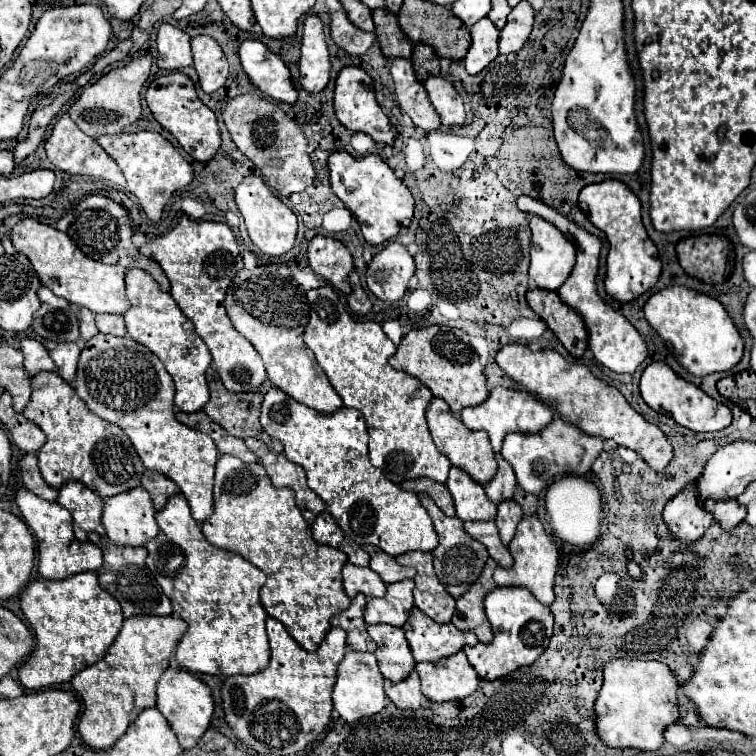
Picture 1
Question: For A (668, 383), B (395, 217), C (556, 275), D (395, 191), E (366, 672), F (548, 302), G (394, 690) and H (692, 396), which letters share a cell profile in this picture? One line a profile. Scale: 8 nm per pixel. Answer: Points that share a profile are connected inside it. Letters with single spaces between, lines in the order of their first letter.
A H
B D
C
E
F
G

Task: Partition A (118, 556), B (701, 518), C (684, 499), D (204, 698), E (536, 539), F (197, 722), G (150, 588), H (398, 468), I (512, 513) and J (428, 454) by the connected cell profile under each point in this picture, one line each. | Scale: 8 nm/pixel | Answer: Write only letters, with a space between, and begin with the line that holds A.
A G
B C
D F
E
H J
I

